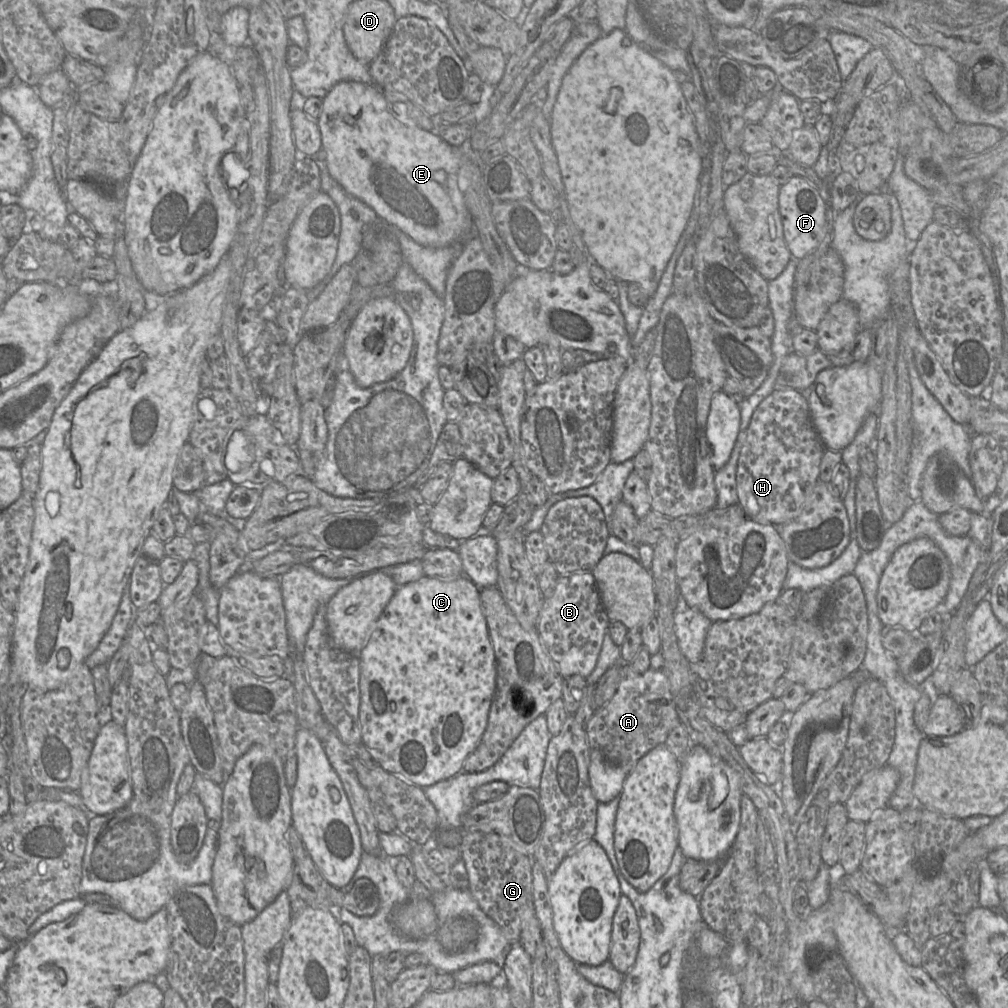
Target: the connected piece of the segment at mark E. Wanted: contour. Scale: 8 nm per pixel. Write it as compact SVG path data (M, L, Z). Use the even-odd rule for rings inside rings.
M341 81L337 83L323 98L322 110L316 122L321 133L322 150L326 153L324 167L330 176L338 182L349 195L370 206L387 227L400 230L418 244L433 248L446 247L466 236L474 229L473 218L466 207L463 194L457 184L462 156L469 155L467 145L462 148L453 147L445 142L436 131L426 131L417 126L406 126L399 122L389 111L382 87L377 84L367 85L355 81Z

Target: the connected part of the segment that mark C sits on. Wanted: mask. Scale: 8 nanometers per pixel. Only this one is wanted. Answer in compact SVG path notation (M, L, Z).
M424 576L417 581L398 587L372 629L366 645L359 653L359 674L361 743L369 749L380 767L421 788L451 778L463 771L466 758L476 748L486 729L496 688L496 660L481 606L480 588L467 576L460 576L454 580L440 580Z

